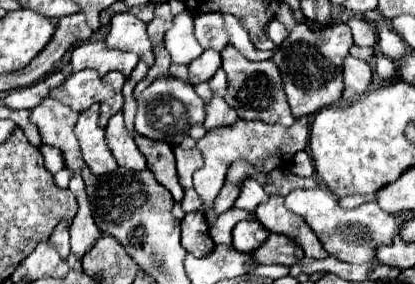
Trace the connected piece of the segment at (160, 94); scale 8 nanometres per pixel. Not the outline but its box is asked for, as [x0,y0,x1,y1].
[135,75,205,147]

